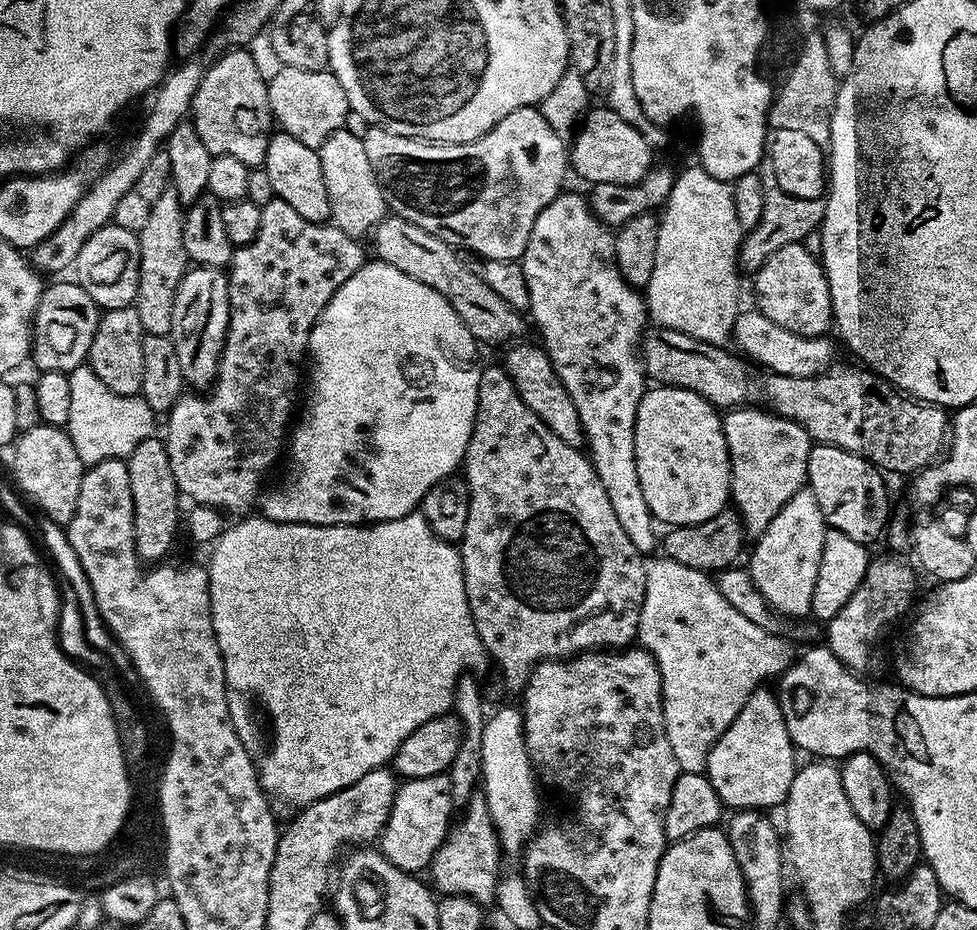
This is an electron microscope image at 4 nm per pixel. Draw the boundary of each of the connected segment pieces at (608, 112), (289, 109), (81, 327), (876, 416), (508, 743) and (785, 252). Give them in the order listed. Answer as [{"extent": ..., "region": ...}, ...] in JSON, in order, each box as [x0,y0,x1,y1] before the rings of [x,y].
[{"extent":[570,106,654,184],"region":[[[607,106],[593,107],[583,117],[570,144],[570,168],[582,179],[593,184],[639,184],[654,167],[653,148],[642,138],[640,131],[630,122],[622,122],[618,114]]]},{"extent":[267,66,350,150],"region":[[[283,66],[277,69],[267,81],[268,105],[273,121],[278,125],[279,131],[290,134],[290,138],[298,138],[298,142],[318,150],[322,142],[330,138],[330,134],[343,128],[348,117],[350,109],[346,90],[342,90],[342,82],[338,82],[331,70],[315,72]]]},{"extent":[31,283,101,374],"region":[[[49,283],[36,307],[31,363],[36,363],[40,372],[67,374],[81,367],[88,359],[90,342],[94,342],[94,330],[98,330],[101,315],[101,309],[96,307],[94,298],[90,298],[90,294],[86,294],[80,284]]]},{"extent":[640,326,950,474],"region":[[[659,326],[649,327],[640,342],[640,355],[645,373],[651,379],[653,376],[656,379],[653,381],[657,385],[685,388],[706,398],[720,410],[745,406],[759,406],[771,410],[778,416],[798,422],[815,443],[838,446],[850,454],[858,454],[863,460],[869,460],[875,468],[880,469],[881,473],[915,474],[921,468],[933,463],[945,451],[946,441],[950,436],[949,413],[938,404],[925,404],[923,400],[901,392],[899,388],[892,387],[887,380],[863,366],[855,366],[856,368],[833,366],[825,368],[816,376],[796,378],[761,370],[747,359],[741,358],[735,351],[727,352],[726,349],[727,347],[718,344],[702,342],[690,334],[682,334],[678,330]]]},{"extent":[479,707,540,853],"region":[[[519,707],[500,708],[485,719],[479,783],[484,784],[482,799],[488,803],[501,849],[505,853],[519,853],[537,831],[536,819],[540,816],[540,796],[536,793],[538,780],[524,744],[524,718]]]},{"extent":[754,243,833,336],"region":[[[803,243],[782,246],[782,250],[774,250],[770,258],[754,273],[756,280],[755,307],[770,322],[790,330],[790,334],[803,336],[823,336],[833,327],[832,299],[830,286],[824,273],[824,265]]]}]

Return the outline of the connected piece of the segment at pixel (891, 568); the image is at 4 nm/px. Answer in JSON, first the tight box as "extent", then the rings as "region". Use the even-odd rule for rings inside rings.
{"extent":[826,554,917,674],"region":[[[900,554],[892,555],[896,556],[880,556],[877,560],[876,557],[869,559],[866,578],[862,578],[858,590],[854,590],[850,602],[846,602],[846,606],[842,606],[842,610],[838,610],[838,614],[834,614],[834,618],[827,621],[826,624],[826,628],[828,628],[826,647],[847,668],[857,674],[868,674],[871,668],[879,666],[880,660],[876,657],[876,647],[879,646],[880,639],[900,619],[903,621],[909,615],[910,609],[917,599],[917,569],[911,563],[908,565]]]}

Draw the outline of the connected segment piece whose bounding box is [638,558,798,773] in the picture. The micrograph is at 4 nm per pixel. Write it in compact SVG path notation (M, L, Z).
M667 558L659 559L649 559L646 564L646 594L640 611L638 640L646 651L656 657L656 665L660 667L660 690L664 694L664 729L666 738L670 738L670 750L674 750L674 758L678 762L681 772L703 773L708 762L708 749L716 745L720 735L732 725L734 718L738 718L742 706L746 706L746 702L755 688L761 687L767 681L764 680L767 676L779 677L790 665L796 663L798 659L797 641L795 639L793 639L794 641L787 640L787 635L771 632L762 626L754 626L754 622L750 622L750 618L738 614L738 610L734 610L734 606L730 606L730 602L726 602L726 598L722 598L715 579L709 573L699 572L690 566L682 566L682 562L674 562Z

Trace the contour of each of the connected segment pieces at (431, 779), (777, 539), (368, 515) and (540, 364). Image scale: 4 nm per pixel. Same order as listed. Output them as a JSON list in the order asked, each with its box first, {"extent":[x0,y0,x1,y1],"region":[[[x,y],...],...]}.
[{"extent":[378,774,453,874],"region":[[[448,774],[427,776],[417,780],[405,779],[396,789],[396,797],[384,830],[378,837],[379,851],[394,866],[403,872],[420,874],[432,863],[434,854],[448,838],[448,830],[453,823],[452,784]]]},{"extent":[746,488,826,617],"region":[[[801,488],[782,510],[766,526],[766,530],[755,541],[752,561],[746,564],[754,578],[758,590],[773,612],[781,617],[807,617],[812,610],[814,582],[818,582],[818,562],[822,562],[822,542],[826,525],[822,510],[818,510],[818,498],[814,498],[811,488]]]},{"extent":[258,259,482,524],"region":[[[373,259],[371,262],[365,262],[354,274],[350,274],[350,278],[346,278],[346,282],[342,282],[342,286],[334,294],[334,298],[330,298],[326,310],[322,310],[322,314],[316,320],[316,325],[312,328],[308,351],[306,353],[307,359],[310,361],[310,368],[312,364],[312,377],[310,377],[309,380],[307,377],[306,392],[308,388],[308,397],[306,397],[305,400],[303,397],[302,407],[298,412],[298,419],[295,421],[294,427],[290,432],[290,451],[287,453],[287,456],[289,455],[288,473],[285,474],[284,481],[281,482],[280,488],[270,489],[271,487],[269,487],[267,491],[263,493],[262,499],[258,504],[259,511],[267,520],[286,522],[287,524],[366,524],[382,520],[397,520],[403,516],[410,515],[411,512],[417,511],[422,502],[422,498],[426,494],[426,490],[430,490],[430,486],[434,486],[438,482],[445,480],[446,477],[453,475],[464,463],[464,455],[468,449],[470,434],[476,421],[476,407],[478,406],[478,382],[480,381],[480,373],[482,371],[479,350],[481,351],[478,347],[478,342],[470,334],[470,330],[466,330],[466,326],[462,326],[462,318],[458,318],[458,314],[454,314],[450,302],[446,302],[446,298],[442,298],[442,294],[438,294],[438,290],[434,290],[422,282],[414,282],[414,278],[410,278],[410,274],[402,274],[402,270],[394,270],[394,266],[383,264],[380,260]]]},{"extent":[502,343,586,449],"region":[[[513,343],[505,351],[509,352],[502,360],[503,368],[508,371],[508,376],[514,382],[522,402],[526,402],[526,406],[530,406],[530,410],[534,410],[534,414],[538,414],[538,418],[542,418],[542,422],[546,422],[546,426],[550,426],[550,430],[554,430],[554,434],[558,434],[558,438],[562,438],[562,442],[566,442],[566,446],[583,449],[586,441],[582,430],[582,418],[578,418],[578,409],[575,408],[574,402],[570,402],[570,394],[566,390],[566,386],[562,386],[543,347],[539,343],[524,343]]]}]

